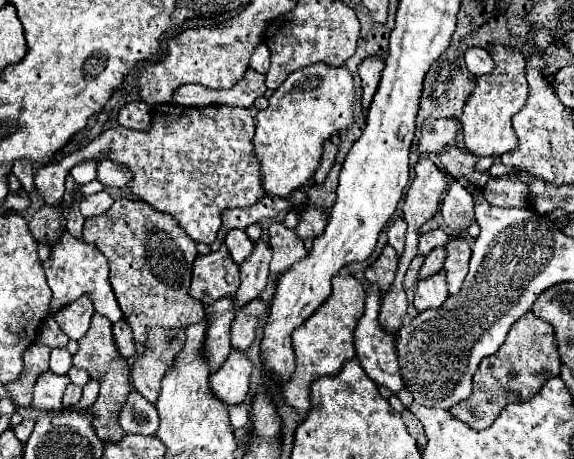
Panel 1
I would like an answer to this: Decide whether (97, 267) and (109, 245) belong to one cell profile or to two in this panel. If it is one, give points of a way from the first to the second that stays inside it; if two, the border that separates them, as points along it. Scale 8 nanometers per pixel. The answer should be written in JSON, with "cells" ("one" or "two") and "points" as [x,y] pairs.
{"cells":"two","points":[[81,236],[87,244],[95,245],[107,259],[110,268],[109,282],[115,293],[119,308],[121,308],[122,319]]}

